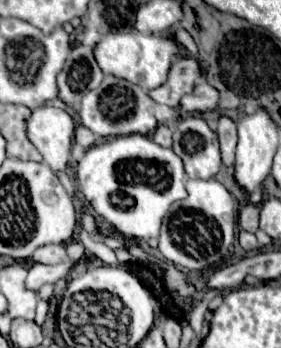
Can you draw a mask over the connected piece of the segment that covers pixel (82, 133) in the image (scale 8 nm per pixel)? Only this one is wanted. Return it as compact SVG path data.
M78 125L76 127L76 143L82 145L84 149L88 149L88 147L92 147L96 143L96 135L92 131L88 131L84 125Z

